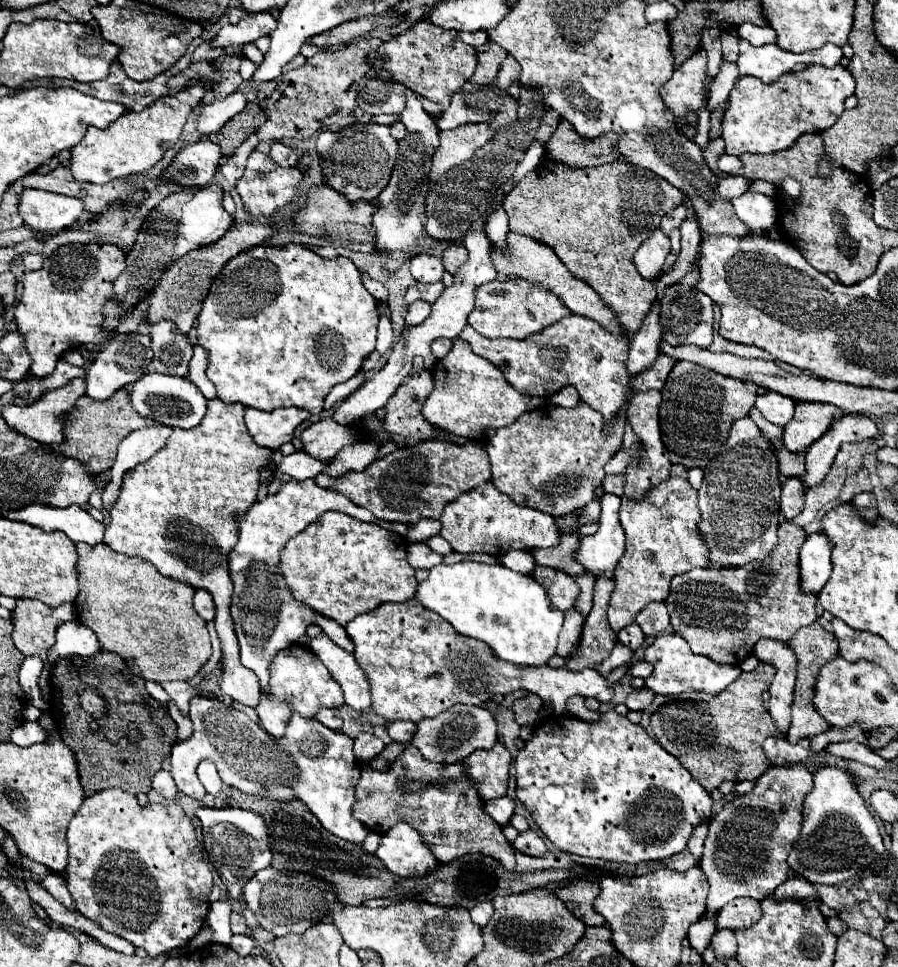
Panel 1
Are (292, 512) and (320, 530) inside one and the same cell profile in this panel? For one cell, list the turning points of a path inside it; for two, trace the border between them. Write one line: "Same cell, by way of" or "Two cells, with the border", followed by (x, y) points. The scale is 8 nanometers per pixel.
Two cells, with the border (280, 569), (280, 556), (287, 546), (289, 539), (298, 535), (311, 523), (318, 521), (323, 513), (329, 511), (341, 512), (361, 521), (374, 523)

